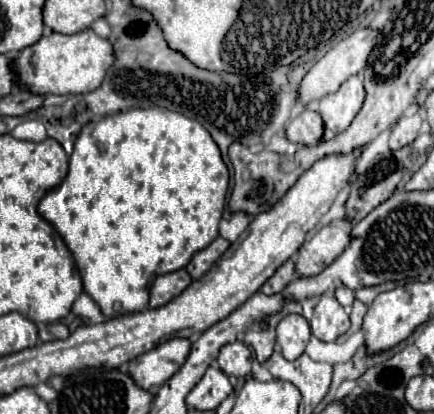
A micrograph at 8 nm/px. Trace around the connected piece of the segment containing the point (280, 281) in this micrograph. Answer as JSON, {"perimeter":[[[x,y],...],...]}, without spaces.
{"perimeter":[[[287,260],[287,262],[263,284],[261,292],[267,294],[267,296],[279,294],[279,292],[283,292],[283,288],[293,280],[293,276],[295,276],[295,264],[293,264],[291,260]]]}

